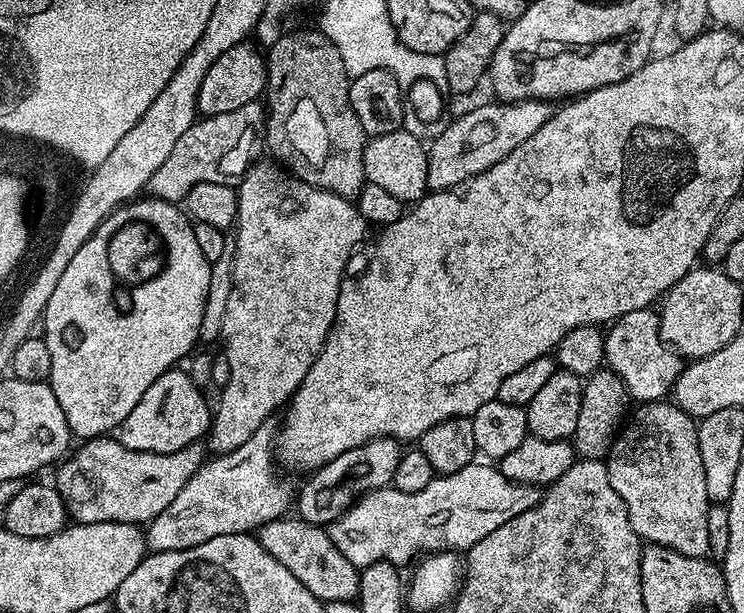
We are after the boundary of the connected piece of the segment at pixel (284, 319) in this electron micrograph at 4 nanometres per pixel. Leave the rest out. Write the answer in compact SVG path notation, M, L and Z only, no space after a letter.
M257 162L248 169L248 175L240 181L236 193L240 213L237 214L234 225L235 232L237 232L236 248L234 247L232 252L232 289L230 290L230 299L226 302L226 318L222 318L222 330L220 331L220 340L222 345L224 344L222 354L230 364L230 382L225 384L219 393L221 394L220 405L215 405L210 437L206 442L207 447L216 454L233 452L238 450L238 446L242 446L242 442L250 442L250 438L254 438L254 434L261 426L269 423L273 419L271 416L276 411L279 413L287 405L292 395L298 390L300 383L306 378L310 366L314 366L314 362L326 342L328 333L332 330L332 323L336 317L338 290L346 279L344 263L351 258L352 251L355 250L356 243L360 240L360 228L362 229L360 211L357 210L355 203L349 197L336 196L332 192L323 192L320 188L310 186L305 180L293 176L287 168L279 163L264 163Z

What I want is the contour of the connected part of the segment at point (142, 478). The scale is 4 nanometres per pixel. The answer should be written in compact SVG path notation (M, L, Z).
M88 438L81 444L84 445L76 453L73 451L55 469L57 472L56 480L54 479L54 487L60 493L69 517L78 524L97 524L98 522L137 526L151 524L154 517L162 514L162 510L166 510L166 506L170 506L170 502L178 498L182 486L190 482L192 475L200 469L200 465L206 459L205 445L200 442L173 452L131 452L116 438Z

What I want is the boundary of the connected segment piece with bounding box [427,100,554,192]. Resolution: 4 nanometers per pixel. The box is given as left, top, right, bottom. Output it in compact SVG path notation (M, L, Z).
M547 100L491 103L483 102L477 109L459 113L452 118L454 120L449 119L435 133L436 141L427 145L428 187L431 191L459 189L472 177L490 170L494 162L502 162L502 158L506 158L510 150L522 146L522 142L526 142L526 138L530 138L534 130L542 130L542 126L552 117L554 111L553 105Z

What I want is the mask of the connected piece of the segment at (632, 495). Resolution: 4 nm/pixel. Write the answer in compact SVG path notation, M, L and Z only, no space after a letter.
M667 399L650 400L637 408L640 409L632 412L616 433L606 457L610 486L618 490L618 498L622 498L628 511L630 526L640 535L641 541L669 548L678 554L707 557L710 530L706 530L706 518L710 501L706 494L706 470L702 470L702 450L698 450L697 421Z

